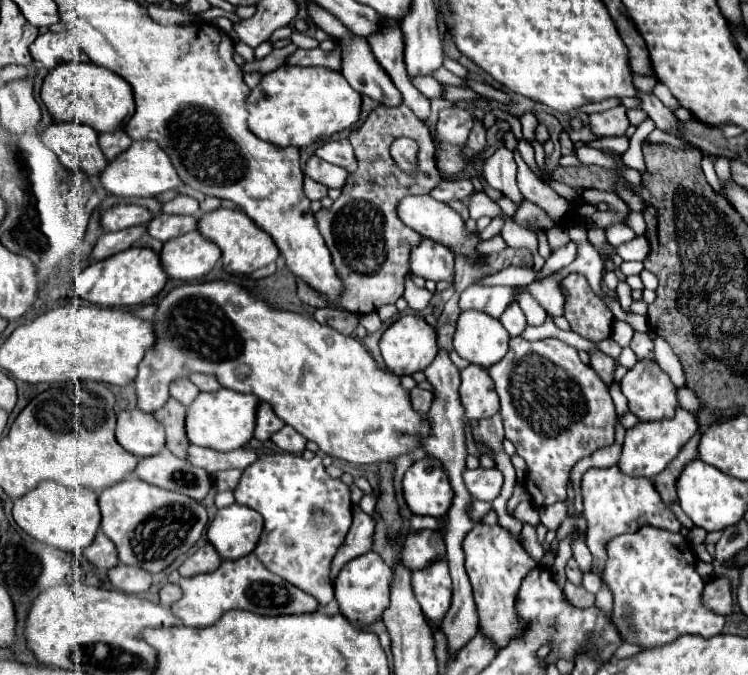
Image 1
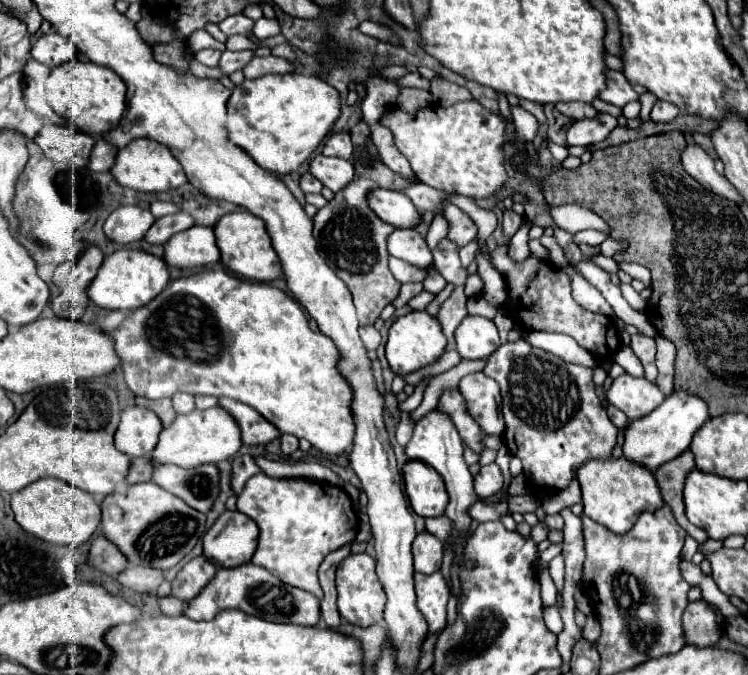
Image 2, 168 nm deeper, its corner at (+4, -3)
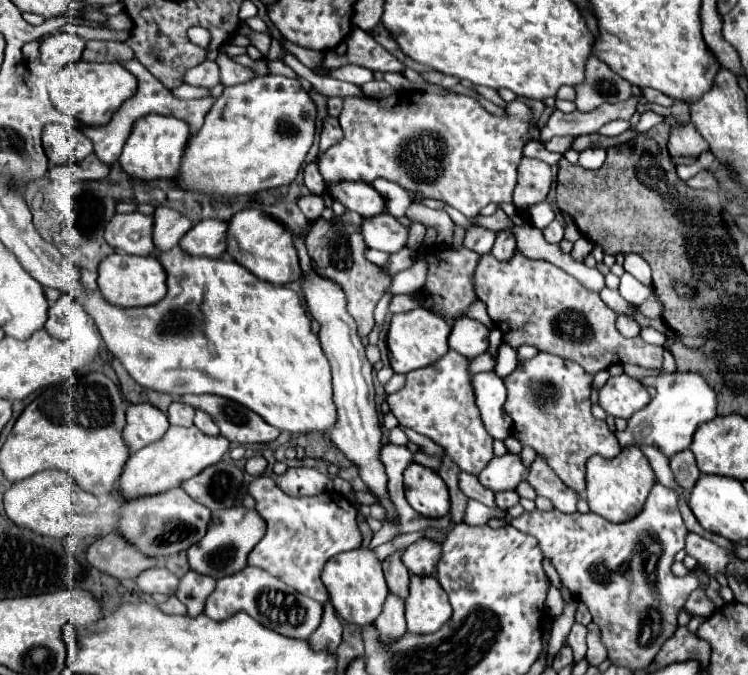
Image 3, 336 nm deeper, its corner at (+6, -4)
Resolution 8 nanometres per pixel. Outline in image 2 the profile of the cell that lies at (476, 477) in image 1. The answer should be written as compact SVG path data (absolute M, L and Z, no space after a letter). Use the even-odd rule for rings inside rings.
M493 462L489 466L483 466L473 482L475 482L477 496L479 498L489 498L489 496L495 496L495 494L501 492L501 488L503 488L503 472Z

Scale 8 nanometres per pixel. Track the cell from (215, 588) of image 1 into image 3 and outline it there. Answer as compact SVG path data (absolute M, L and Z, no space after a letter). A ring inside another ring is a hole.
M245 567L239 573L227 575L217 581L215 591L207 597L203 613L211 619L227 619L235 615L237 611L249 613L255 621L259 621L263 627L277 631L285 637L295 637L295 639L309 639L311 633L319 627L321 615L323 615L323 605L305 597L303 593L291 589L277 577L271 577L259 567Z

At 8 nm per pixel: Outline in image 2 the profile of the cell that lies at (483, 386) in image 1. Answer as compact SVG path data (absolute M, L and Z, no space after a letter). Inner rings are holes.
M475 372L465 376L459 382L459 390L467 400L469 412L475 422L483 428L485 434L503 434L503 402L499 384L485 376L483 372Z

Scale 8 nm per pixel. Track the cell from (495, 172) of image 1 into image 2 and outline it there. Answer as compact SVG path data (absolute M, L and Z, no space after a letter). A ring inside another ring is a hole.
M507 208L503 212L503 234L511 238L519 230L519 226L521 226L521 214L515 214L511 208Z

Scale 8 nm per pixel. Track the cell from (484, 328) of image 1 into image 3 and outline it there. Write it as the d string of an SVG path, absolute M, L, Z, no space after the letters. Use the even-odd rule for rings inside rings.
M459 317L453 325L453 331L449 337L449 347L467 359L473 359L487 351L489 329L475 319Z

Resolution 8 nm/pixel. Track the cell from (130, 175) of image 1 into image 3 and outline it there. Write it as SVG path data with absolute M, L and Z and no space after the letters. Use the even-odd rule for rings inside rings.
M147 115L135 123L123 147L123 153L119 157L121 169L127 175L143 179L143 181L173 179L179 175L187 139L189 139L189 127L185 125L185 121L179 121L175 117L163 117L163 115Z

